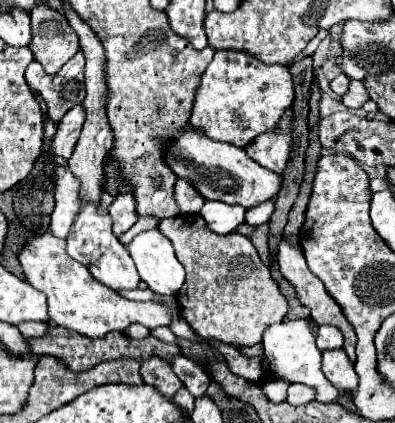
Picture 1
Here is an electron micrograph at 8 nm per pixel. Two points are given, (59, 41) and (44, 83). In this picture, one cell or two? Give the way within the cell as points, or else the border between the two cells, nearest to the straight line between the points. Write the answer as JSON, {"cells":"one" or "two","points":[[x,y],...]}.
{"cells":"two","points":[[34,61],[39,62],[48,74],[54,75],[62,69],[62,66],[70,58],[76,55],[79,49]]}

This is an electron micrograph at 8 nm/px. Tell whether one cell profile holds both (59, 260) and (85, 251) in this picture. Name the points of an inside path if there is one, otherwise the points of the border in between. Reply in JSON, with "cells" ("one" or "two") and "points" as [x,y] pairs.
{"cells":"two","points":[[66,239],[68,254],[74,260],[84,264],[96,280],[119,293]]}

